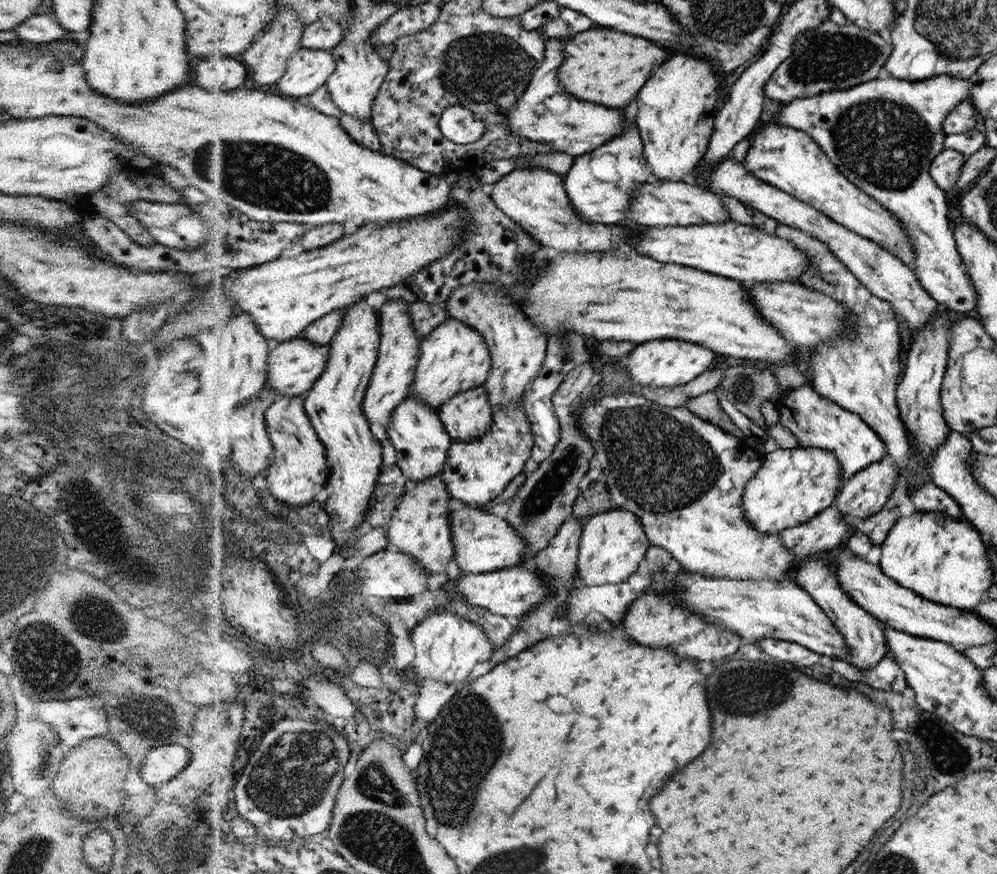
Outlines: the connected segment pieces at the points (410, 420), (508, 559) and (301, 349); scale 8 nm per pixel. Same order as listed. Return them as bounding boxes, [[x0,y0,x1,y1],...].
[[389,394,456,482],[450,507,528,574],[269,338,331,400]]

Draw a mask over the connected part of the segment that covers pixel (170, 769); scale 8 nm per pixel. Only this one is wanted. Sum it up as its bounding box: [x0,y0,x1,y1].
[140,742,190,784]

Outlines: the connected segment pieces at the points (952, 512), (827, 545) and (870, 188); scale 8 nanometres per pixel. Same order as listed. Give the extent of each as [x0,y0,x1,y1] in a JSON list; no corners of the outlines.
[[910,482,964,520],[778,504,855,561],[771,74,978,315]]

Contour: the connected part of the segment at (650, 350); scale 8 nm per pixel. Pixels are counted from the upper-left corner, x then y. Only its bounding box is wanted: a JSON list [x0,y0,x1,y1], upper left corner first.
[621,339,714,389]

